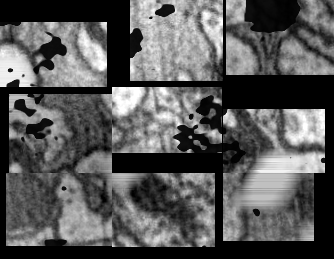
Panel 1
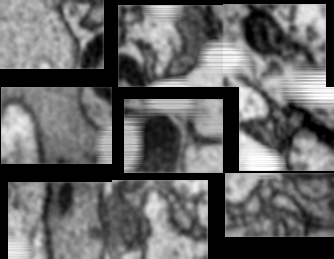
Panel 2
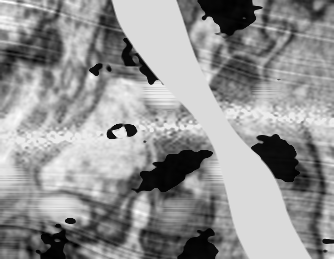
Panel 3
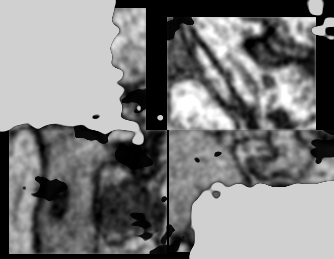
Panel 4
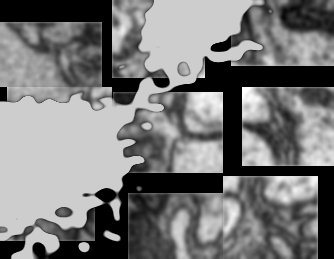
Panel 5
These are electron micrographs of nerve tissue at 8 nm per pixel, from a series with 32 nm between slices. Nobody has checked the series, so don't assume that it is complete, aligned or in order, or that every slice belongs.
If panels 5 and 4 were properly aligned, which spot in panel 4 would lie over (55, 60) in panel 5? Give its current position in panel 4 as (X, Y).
(230, 152)

